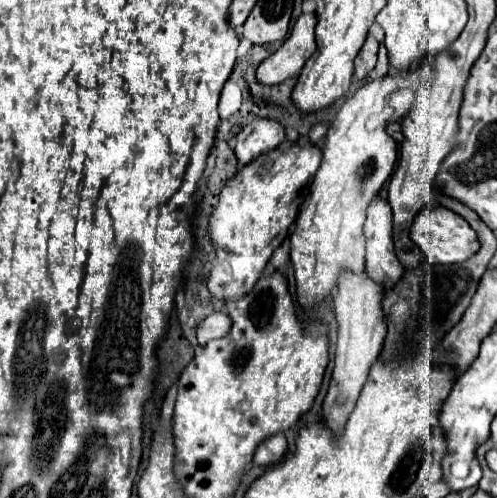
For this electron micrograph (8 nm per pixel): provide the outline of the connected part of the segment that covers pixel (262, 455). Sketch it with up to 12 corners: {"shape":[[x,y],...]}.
{"shape":[[285,435],[265,439],[253,461],[257,465],[277,463],[287,451]]}

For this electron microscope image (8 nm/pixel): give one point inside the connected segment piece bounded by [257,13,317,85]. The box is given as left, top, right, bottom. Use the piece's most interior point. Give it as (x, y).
(288, 60)

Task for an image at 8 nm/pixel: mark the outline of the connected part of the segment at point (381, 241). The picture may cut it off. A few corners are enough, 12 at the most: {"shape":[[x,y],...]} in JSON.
{"shape":[[381,197],[367,209],[367,273],[385,287],[401,279],[391,209]]}

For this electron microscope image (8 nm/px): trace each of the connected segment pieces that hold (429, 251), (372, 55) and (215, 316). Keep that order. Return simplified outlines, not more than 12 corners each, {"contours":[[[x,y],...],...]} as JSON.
{"contours":[[[445,207],[423,209],[409,231],[431,265],[479,249],[469,223]],[[367,35],[355,59],[355,77],[363,79],[377,63],[379,41]],[[223,311],[207,315],[195,331],[197,343],[225,337],[231,319]]]}

